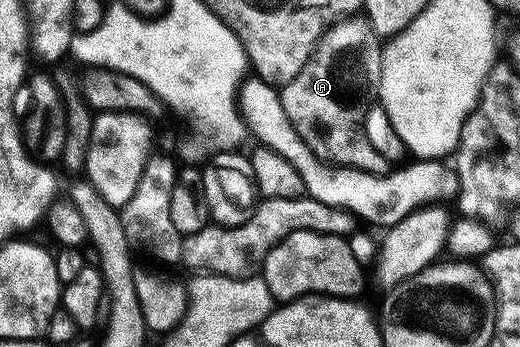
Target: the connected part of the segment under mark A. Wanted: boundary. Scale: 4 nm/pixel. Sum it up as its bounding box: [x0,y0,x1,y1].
[280,19,391,175]

